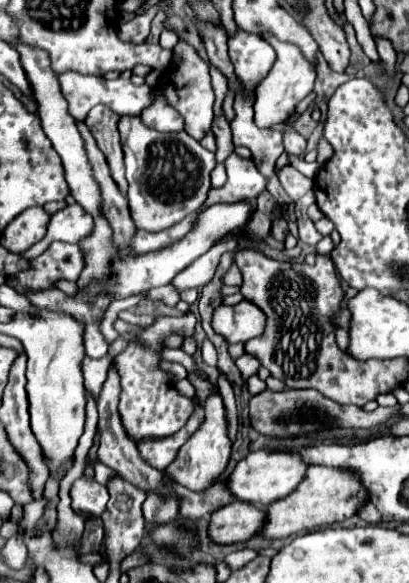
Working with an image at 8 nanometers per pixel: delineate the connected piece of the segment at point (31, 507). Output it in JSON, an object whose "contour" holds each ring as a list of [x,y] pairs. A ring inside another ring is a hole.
{"contour":[[[43,496],[43,498],[33,500],[31,504],[25,506],[25,516],[23,516],[23,520],[19,522],[19,534],[29,532],[29,530],[35,528],[35,524],[39,522],[39,518],[43,518],[47,504],[49,504],[49,500]]]}

